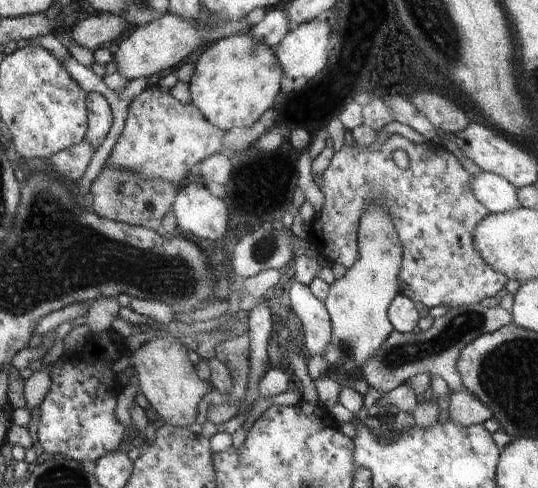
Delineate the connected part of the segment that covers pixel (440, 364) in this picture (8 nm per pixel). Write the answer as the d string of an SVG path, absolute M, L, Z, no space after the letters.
M478 303L449 308L443 316L435 318L426 331L400 334L393 330L376 350L376 354L360 364L359 376L366 380L368 386L385 394L417 374L436 374L446 382L451 392L458 392L463 386L454 362L458 360L460 350L476 337L494 332L510 323L510 312L506 312L500 305L485 307Z

